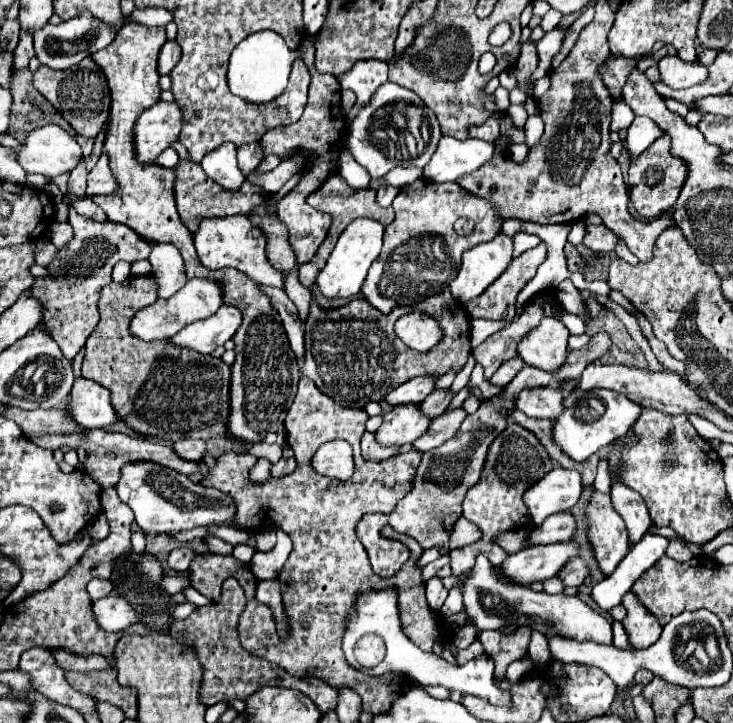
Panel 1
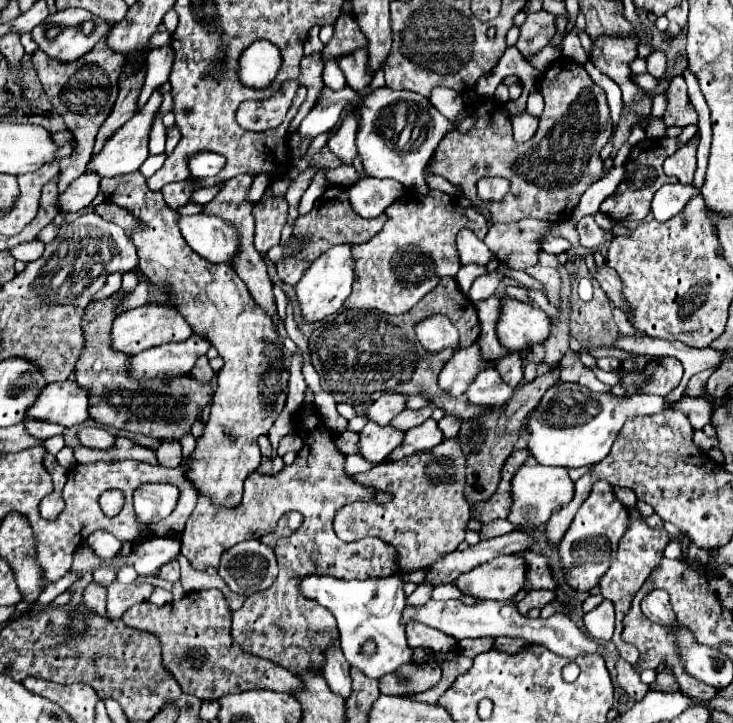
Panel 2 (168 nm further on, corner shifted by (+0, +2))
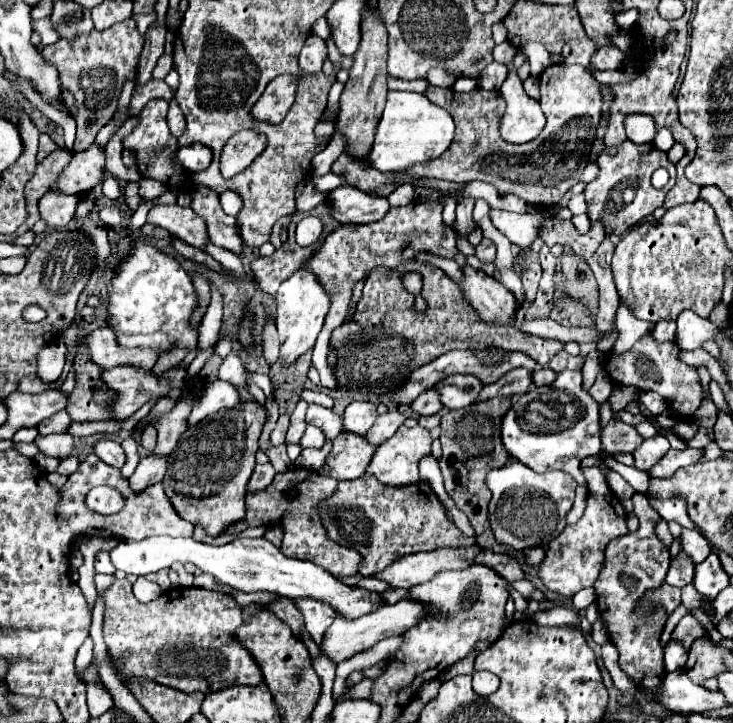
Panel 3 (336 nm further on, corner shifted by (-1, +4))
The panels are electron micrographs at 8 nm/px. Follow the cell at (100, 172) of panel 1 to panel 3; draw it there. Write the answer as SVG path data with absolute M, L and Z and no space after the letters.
M47 192L39 200L39 216L49 228L61 230L73 220L77 202L79 202L79 196L63 196L63 194Z

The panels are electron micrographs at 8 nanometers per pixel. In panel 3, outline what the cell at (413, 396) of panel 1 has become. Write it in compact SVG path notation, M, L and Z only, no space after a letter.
M351 402L345 408L341 418L343 418L343 432L365 434L377 418L377 404L373 404L373 402Z

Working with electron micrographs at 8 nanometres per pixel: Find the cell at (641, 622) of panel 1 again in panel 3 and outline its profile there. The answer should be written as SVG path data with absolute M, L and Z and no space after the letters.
M633 494L633 514L639 518L639 530L615 538L607 544L603 570L595 582L597 606L601 620L609 630L609 640L619 650L619 666L633 680L639 690L659 688L665 678L661 632L667 622L667 614L662 607L656 607L652 614L641 617L636 614L637 602L645 592L657 590L669 568L669 550L659 542L655 534L655 524L659 514L649 506L645 494Z

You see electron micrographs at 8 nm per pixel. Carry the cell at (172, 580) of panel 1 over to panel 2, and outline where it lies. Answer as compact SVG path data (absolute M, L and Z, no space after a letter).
M114 580L108 586L108 616L110 618L120 618L130 606L138 602L146 602L154 592L152 584L120 584Z

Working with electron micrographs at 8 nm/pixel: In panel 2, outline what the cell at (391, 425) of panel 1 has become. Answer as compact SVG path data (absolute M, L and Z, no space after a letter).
M368 422L360 432L360 442L358 442L362 458L370 462L382 462L402 442L404 434L406 432L402 432L400 428L390 428L390 424L380 426Z

